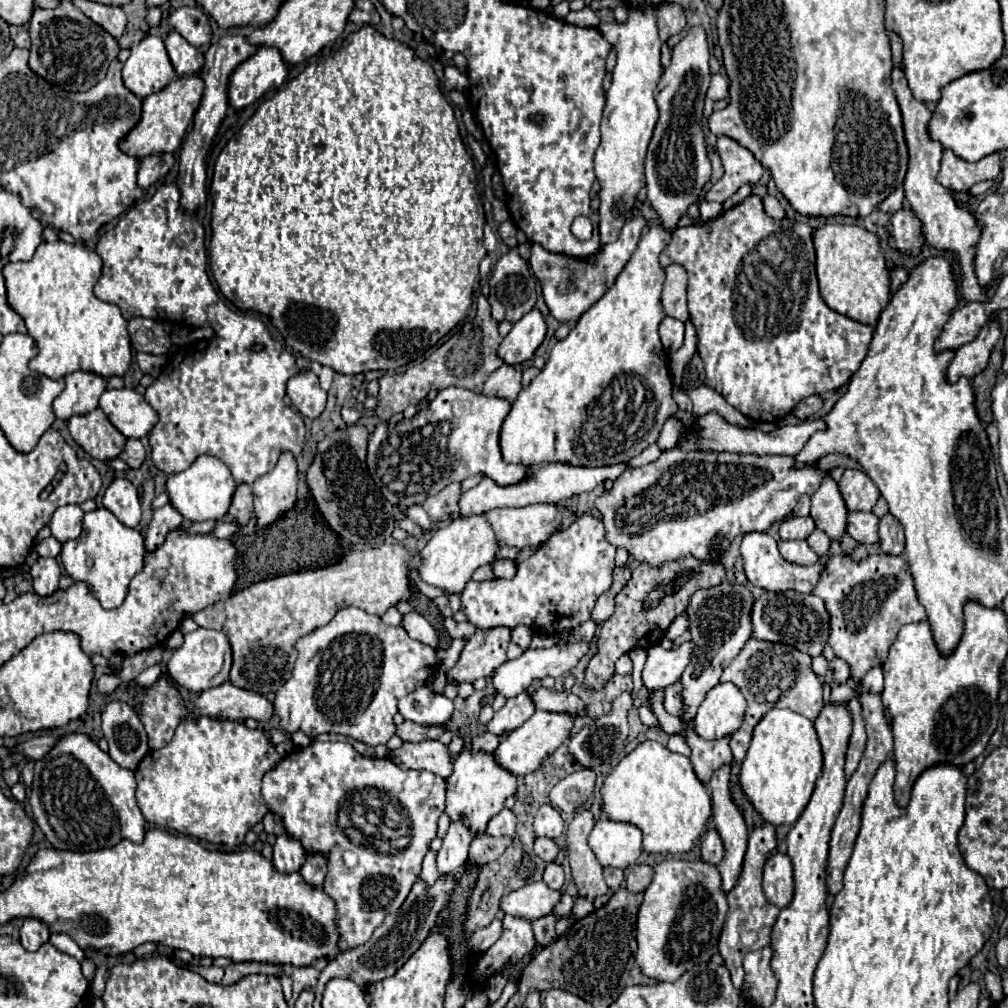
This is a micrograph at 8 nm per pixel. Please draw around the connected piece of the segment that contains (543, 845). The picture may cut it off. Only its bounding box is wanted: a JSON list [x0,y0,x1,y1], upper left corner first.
[540,838,558,862]

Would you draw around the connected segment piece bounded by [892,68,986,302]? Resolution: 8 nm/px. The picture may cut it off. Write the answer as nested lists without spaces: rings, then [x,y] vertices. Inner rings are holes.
[[[892,70],[892,88],[898,98],[900,110],[902,110],[902,120],[904,120],[904,132],[906,132],[906,144],[910,152],[910,164],[908,164],[908,174],[904,180],[904,192],[906,200],[912,208],[912,212],[920,218],[926,240],[936,246],[938,250],[950,250],[958,254],[958,262],[962,268],[962,296],[970,302],[984,302],[986,300],[986,290],[980,288],[976,274],[974,274],[974,252],[976,252],[976,242],[980,238],[978,224],[974,216],[968,212],[968,208],[956,206],[952,200],[952,192],[946,190],[944,186],[936,184],[936,174],[940,170],[940,156],[942,156],[942,144],[932,140],[928,134],[928,122],[932,118],[930,110],[926,108],[924,102],[914,100],[906,78],[902,70]]]

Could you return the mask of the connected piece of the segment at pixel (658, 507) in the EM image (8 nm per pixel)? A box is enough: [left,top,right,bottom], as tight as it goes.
[596,448,824,566]

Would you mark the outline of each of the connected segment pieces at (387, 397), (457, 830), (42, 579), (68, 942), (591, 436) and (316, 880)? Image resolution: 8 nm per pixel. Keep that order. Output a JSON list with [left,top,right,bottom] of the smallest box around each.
[[376,296,504,420],[438,822,476,874],[30,558,60,596],[50,932,84,960],[500,224,678,468],[300,854,328,886]]

